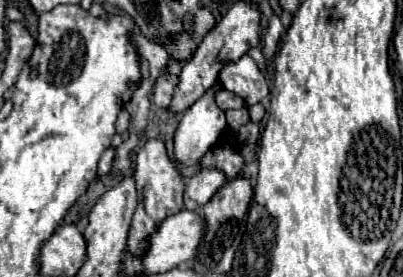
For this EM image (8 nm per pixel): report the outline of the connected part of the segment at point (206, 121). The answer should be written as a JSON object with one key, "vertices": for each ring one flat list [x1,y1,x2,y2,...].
{"vertices":[[216,82,196,104,184,112,176,136,174,152,182,164,198,162,222,136,226,128,226,116,216,104,216,92,220,92,220,82]]}

